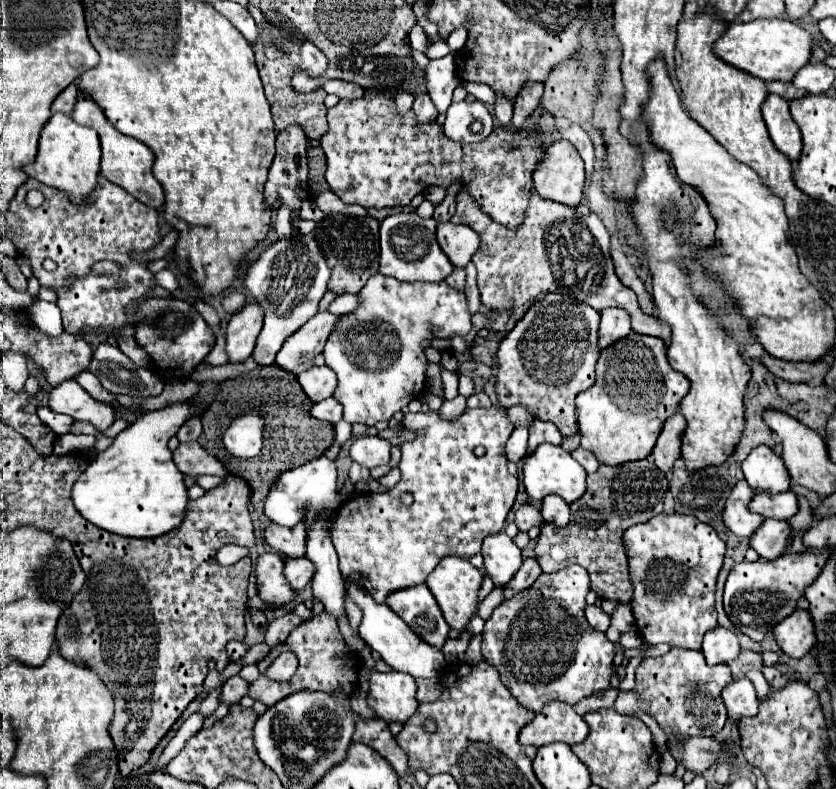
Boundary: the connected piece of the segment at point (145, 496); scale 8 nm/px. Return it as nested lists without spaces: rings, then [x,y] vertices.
[[[188,404],[142,414],[80,474],[72,488],[74,508],[94,526],[130,538],[156,538],[176,528],[184,518],[188,496],[184,476],[174,466],[166,444],[192,414],[196,412]]]

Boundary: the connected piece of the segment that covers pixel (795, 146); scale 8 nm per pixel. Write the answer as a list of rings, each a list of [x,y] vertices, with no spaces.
[[[768,94],[766,102],[762,104],[762,116],[776,150],[788,156],[792,162],[798,160],[802,152],[802,134],[788,112],[788,102],[780,96]]]

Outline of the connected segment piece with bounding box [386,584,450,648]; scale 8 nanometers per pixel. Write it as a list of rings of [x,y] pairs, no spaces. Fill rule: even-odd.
[[[418,584],[414,588],[404,588],[402,592],[394,592],[386,604],[412,628],[416,636],[420,636],[426,644],[434,648],[442,648],[450,626],[446,624],[434,596],[428,592],[426,584]]]

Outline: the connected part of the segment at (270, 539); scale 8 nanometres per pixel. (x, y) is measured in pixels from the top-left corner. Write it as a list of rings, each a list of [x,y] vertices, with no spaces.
[[[270,524],[264,530],[266,544],[276,552],[286,554],[288,558],[300,558],[306,552],[306,524],[296,524],[294,528],[282,528],[278,524]]]

